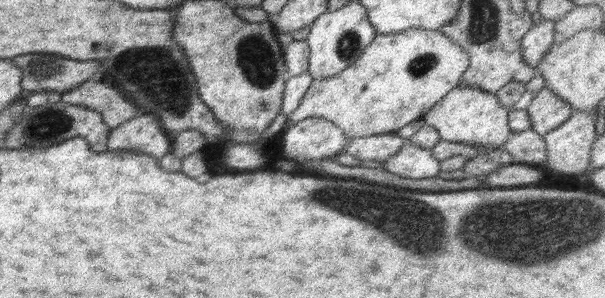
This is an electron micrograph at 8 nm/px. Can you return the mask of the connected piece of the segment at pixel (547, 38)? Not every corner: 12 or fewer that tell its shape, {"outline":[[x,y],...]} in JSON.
{"outline":[[543,19],[521,41],[521,56],[536,71],[556,38],[556,22]]}

